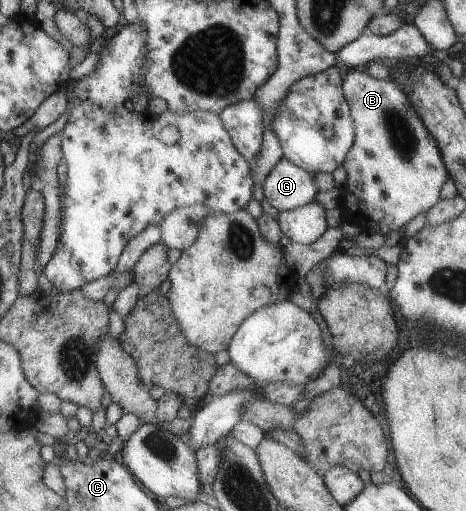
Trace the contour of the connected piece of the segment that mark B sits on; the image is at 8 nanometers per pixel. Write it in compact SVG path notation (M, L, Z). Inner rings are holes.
M351 71L342 80L343 97L353 118L354 140L342 163L346 179L341 187L341 221L353 223L363 232L382 236L400 230L411 218L425 213L439 199L439 189L449 176L439 148L409 98L393 80L375 79L364 71Z

